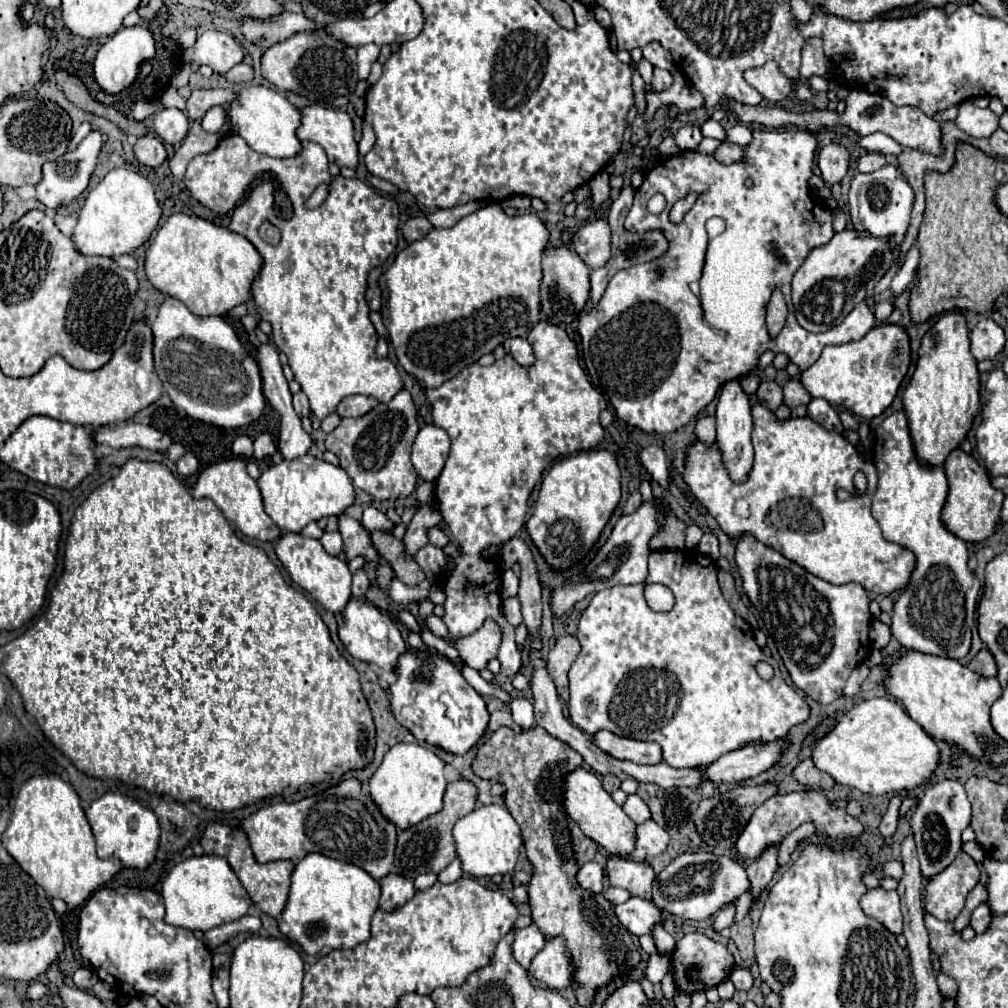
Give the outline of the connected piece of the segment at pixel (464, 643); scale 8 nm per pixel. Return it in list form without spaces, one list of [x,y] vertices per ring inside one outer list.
[[[487,622],[483,630],[477,630],[475,634],[453,642],[457,648],[461,648],[461,658],[469,667],[481,671],[487,667],[491,658],[497,656],[497,646],[501,642],[499,626],[495,622]]]

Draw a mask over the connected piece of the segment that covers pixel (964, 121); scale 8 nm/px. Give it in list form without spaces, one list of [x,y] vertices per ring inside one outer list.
[[[971,100],[959,104],[955,124],[975,138],[989,138],[999,128],[999,118],[989,108],[977,108]]]

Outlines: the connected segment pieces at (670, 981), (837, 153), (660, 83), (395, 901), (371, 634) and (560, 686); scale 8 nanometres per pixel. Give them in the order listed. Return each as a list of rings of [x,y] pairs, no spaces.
[[[671,966],[669,967],[667,974],[661,982],[661,989],[665,995],[664,997],[666,999],[672,1000],[675,992],[675,982]]]
[[[833,142],[833,144],[827,144],[819,150],[819,156],[817,156],[817,164],[823,172],[823,180],[833,186],[837,184],[845,174],[847,174],[847,168],[849,168],[849,152],[845,146]]]
[[[655,68],[653,70],[653,82],[651,82],[651,86],[655,88],[655,90],[667,90],[669,86],[673,84],[673,76],[671,76],[671,72],[667,72],[667,70],[661,70],[661,68]]]
[[[387,874],[379,882],[381,882],[381,890],[383,890],[381,900],[379,900],[379,908],[383,908],[383,910],[395,910],[395,908],[403,906],[415,894],[413,880],[405,878],[401,874]]]
[[[351,598],[343,610],[343,624],[339,626],[339,638],[343,642],[343,646],[347,648],[347,652],[357,658],[357,660],[363,660],[363,662],[369,662],[369,664],[375,664],[387,672],[395,672],[397,668],[397,658],[401,654],[405,654],[405,640],[401,636],[401,632],[397,630],[395,622],[381,614],[373,604],[369,604],[367,600],[357,600],[357,598]]]
[[[563,636],[557,640],[557,644],[553,646],[553,650],[547,656],[547,670],[549,676],[553,678],[557,692],[563,700],[569,700],[569,680],[567,680],[567,672],[571,668],[571,664],[575,662],[575,658],[579,656],[579,640],[575,636]]]

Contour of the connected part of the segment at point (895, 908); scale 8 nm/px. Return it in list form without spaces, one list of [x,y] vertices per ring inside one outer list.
[[[869,888],[861,898],[861,910],[881,922],[889,932],[901,934],[903,930],[903,916],[899,910],[899,894],[897,890],[883,890],[883,888]]]

